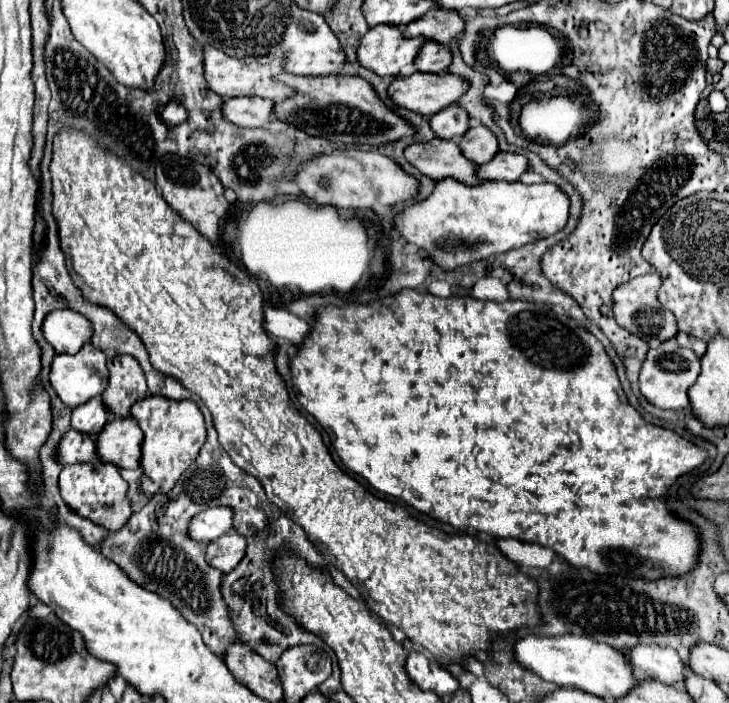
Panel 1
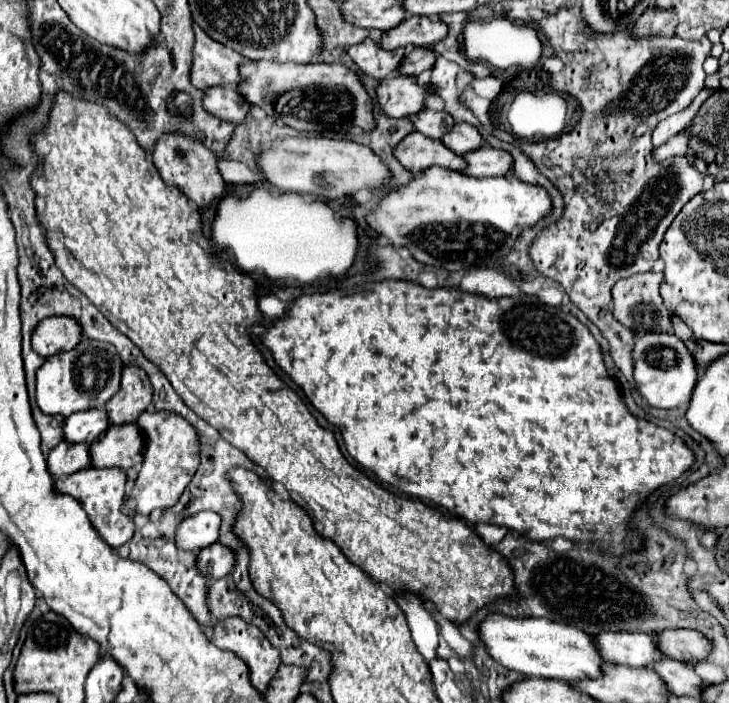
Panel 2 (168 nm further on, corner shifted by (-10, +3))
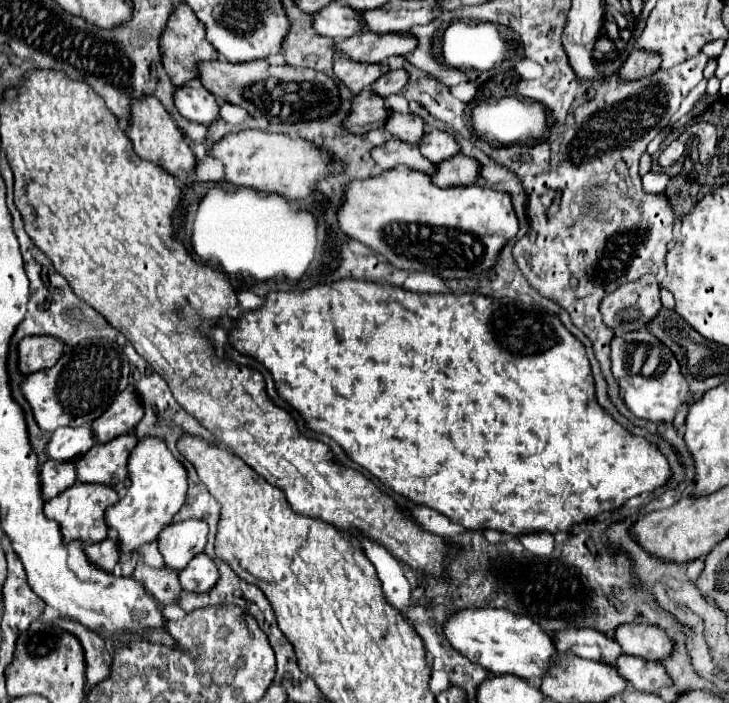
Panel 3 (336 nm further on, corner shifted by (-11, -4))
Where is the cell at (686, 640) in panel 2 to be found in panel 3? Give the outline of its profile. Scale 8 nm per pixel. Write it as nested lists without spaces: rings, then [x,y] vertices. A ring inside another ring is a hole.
[[[621,624],[613,632],[615,640],[619,640],[619,646],[625,654],[641,656],[645,660],[663,660],[671,654],[671,640],[667,634],[657,626],[647,624]]]

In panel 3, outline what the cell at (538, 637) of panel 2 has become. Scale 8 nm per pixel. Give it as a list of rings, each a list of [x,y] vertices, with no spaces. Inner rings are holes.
[[[465,608],[451,614],[443,624],[443,634],[449,646],[467,660],[481,664],[493,674],[515,674],[523,680],[541,680],[551,664],[549,656],[557,654],[553,638],[545,634],[527,616],[517,616],[497,608]]]

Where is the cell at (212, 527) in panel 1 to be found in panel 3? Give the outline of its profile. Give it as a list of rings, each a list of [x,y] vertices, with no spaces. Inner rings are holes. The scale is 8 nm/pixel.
[[[203,520],[173,522],[161,530],[157,544],[165,566],[183,570],[195,554],[203,552],[207,544],[207,524]]]

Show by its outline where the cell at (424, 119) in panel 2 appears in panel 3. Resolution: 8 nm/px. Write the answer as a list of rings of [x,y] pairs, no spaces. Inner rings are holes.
[[[391,114],[383,128],[395,138],[411,144],[417,144],[425,134],[425,122],[417,114]]]

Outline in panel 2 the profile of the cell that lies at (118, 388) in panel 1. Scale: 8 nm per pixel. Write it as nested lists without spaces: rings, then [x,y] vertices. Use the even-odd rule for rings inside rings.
[[[124,367],[120,391],[106,403],[106,413],[114,425],[134,423],[142,411],[150,407],[152,385],[138,367]]]

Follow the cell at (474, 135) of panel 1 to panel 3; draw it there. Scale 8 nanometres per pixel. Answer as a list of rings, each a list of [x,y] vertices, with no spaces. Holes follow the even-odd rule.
[[[431,130],[421,138],[419,152],[423,152],[423,156],[431,160],[433,164],[439,164],[441,160],[447,160],[449,156],[455,156],[459,152],[459,146],[451,134]]]

